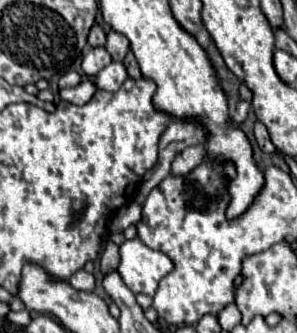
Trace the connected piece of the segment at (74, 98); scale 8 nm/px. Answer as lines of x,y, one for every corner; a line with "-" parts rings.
83,80
79,86
73,86
73,88
65,88
61,90
61,98
71,102
71,104
87,104
91,100
91,96
95,94
95,84
89,82
89,80

